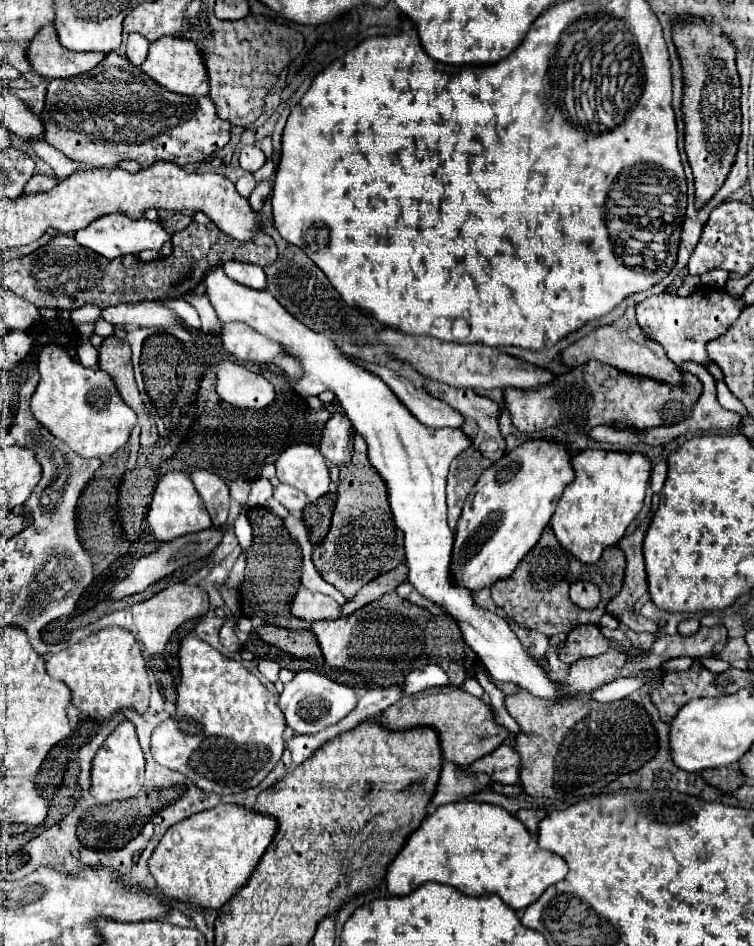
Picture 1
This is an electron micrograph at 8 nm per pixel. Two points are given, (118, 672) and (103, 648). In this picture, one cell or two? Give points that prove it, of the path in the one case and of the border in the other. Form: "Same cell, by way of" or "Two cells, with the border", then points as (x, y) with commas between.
Same cell, by way of (120, 657)

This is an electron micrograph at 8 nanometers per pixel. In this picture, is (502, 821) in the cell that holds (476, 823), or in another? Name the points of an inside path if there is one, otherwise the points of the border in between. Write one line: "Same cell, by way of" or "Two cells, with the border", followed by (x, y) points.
Same cell, by way of (489, 826)

